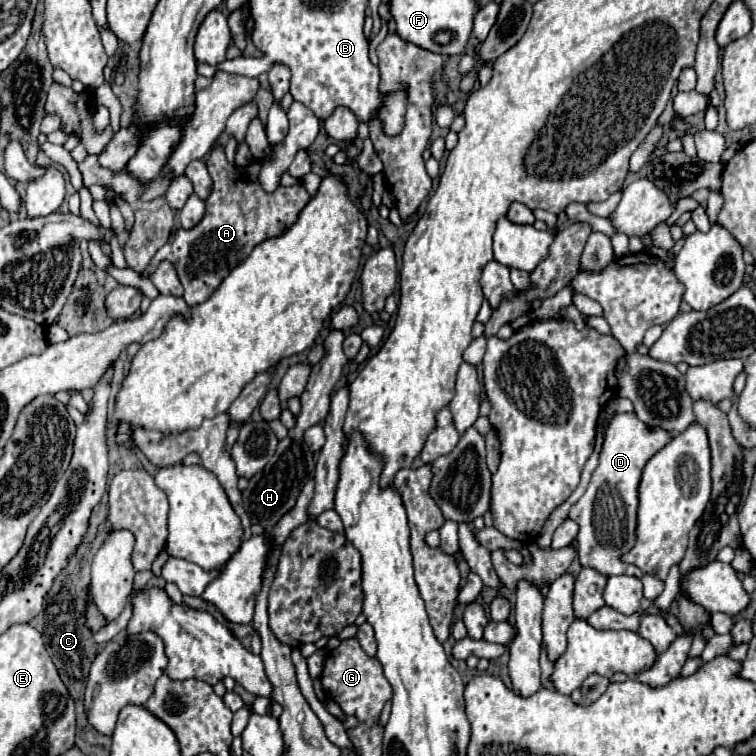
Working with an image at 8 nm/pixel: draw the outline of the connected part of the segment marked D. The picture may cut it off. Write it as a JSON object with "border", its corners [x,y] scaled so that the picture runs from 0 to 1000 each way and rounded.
{"border":[[[817,546],[807,565],[802,567],[802,581],[794,597],[794,612],[783,626],[780,642],[770,660],[754,671],[751,684],[767,694],[765,702],[765,739],[770,750],[783,750],[791,758],[810,761],[836,761],[849,763],[852,758],[841,747],[823,742],[841,716],[841,671],[844,671],[844,642],[849,620],[857,607],[862,607],[889,575],[876,567],[854,565],[839,546]]]}

